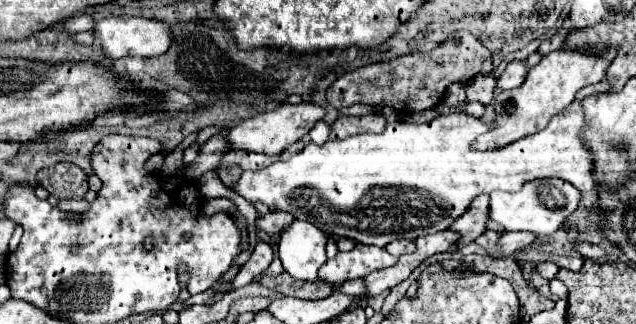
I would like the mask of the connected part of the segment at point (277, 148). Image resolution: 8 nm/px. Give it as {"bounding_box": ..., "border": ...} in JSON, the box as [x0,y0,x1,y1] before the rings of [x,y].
{"bounding_box":[227,104,325,156],"border":[[[283,104],[273,112],[263,112],[257,114],[253,118],[243,120],[241,124],[237,124],[235,128],[229,130],[227,140],[235,150],[247,150],[247,152],[259,152],[259,154],[267,154],[267,156],[279,156],[289,144],[301,140],[305,134],[309,134],[309,130],[313,128],[313,124],[317,120],[321,120],[325,116],[325,108],[317,106],[317,104]]]}

